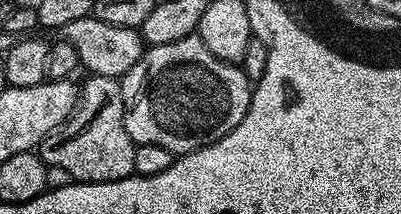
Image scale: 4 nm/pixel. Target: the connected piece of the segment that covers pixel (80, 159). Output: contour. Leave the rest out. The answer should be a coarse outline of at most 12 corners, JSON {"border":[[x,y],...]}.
{"border":[[89,75],[42,141],[75,182],[134,174],[119,79]]}

